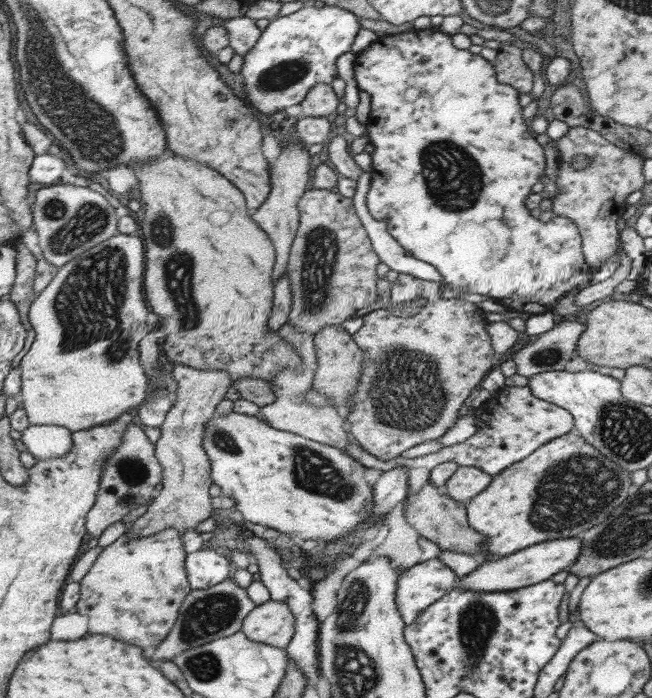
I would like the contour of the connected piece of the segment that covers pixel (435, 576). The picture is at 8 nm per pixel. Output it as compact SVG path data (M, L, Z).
M437 557L402 570L399 582L397 582L397 602L395 604L399 608L399 614L403 614L405 625L414 623L424 610L440 601L446 594L451 593L453 589L457 588L458 582L456 571Z

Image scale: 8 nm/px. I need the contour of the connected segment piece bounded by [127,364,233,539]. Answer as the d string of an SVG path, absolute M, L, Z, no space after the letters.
M176 364L172 375L178 382L177 401L168 412L156 442L156 456L164 466L164 479L146 512L133 523L127 533L143 538L165 529L179 529L181 534L211 519L211 460L205 452L205 429L219 409L220 402L233 385L228 370L199 370Z

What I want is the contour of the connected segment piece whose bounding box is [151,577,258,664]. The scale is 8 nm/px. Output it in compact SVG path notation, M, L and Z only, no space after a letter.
M233 577L221 582L220 585L201 590L192 589L180 610L180 617L172 632L155 650L151 658L159 664L165 660L173 661L186 650L213 642L218 638L231 636L242 630L247 615L257 606L258 604L249 596L248 589L239 586Z

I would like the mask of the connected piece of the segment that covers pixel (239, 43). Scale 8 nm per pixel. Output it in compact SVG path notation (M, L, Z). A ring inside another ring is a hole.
M247 15L218 20L215 21L214 25L224 26L227 29L230 45L242 57L259 44L261 35L264 33L257 26L256 20L249 18Z

